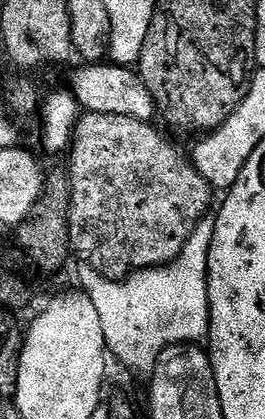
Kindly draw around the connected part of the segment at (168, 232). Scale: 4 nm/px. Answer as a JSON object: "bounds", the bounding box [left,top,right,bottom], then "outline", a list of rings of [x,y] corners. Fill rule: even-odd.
{"bounds":[67,111,211,280],"outline":[[[94,111],[82,114],[77,121],[77,127],[73,130],[73,142],[67,152],[69,164],[67,170],[71,181],[71,209],[69,210],[69,236],[73,246],[73,255],[81,258],[80,262],[84,266],[97,271],[105,279],[124,280],[135,271],[146,271],[149,267],[164,267],[187,245],[191,233],[195,233],[195,225],[203,221],[210,214],[209,195],[211,188],[209,182],[193,168],[192,162],[181,155],[156,131],[153,123],[135,121],[135,117],[115,117],[114,115],[104,115]]]}

